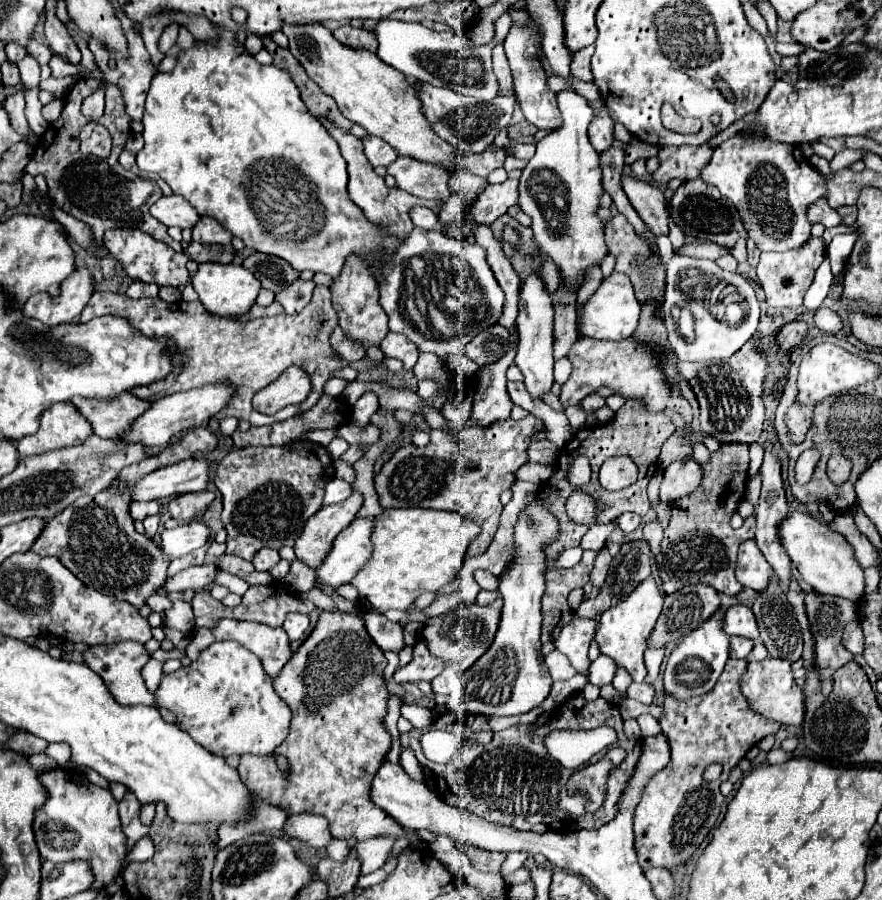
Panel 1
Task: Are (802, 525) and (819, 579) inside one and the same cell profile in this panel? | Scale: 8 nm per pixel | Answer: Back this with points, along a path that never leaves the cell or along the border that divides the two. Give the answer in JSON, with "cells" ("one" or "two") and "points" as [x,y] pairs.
{"cells":"one","points":[[803,554]]}

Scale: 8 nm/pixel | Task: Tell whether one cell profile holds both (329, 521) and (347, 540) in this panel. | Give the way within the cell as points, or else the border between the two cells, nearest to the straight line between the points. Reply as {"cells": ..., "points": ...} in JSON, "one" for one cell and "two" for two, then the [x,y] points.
{"cells":"two","points":[[314,569],[326,558],[334,539],[357,518]]}

